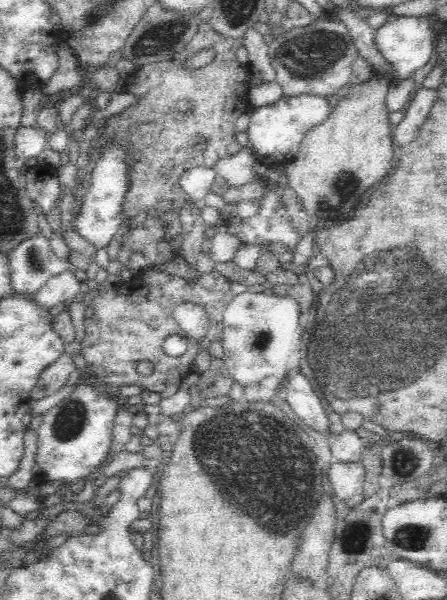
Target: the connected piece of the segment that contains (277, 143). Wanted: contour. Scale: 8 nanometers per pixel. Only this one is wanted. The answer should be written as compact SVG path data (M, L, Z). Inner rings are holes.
M284 95L275 103L251 108L250 122L246 129L248 141L252 151L259 157L261 163L271 165L271 163L289 162L300 150L301 142L305 133L327 119L331 111L331 100L320 95Z

